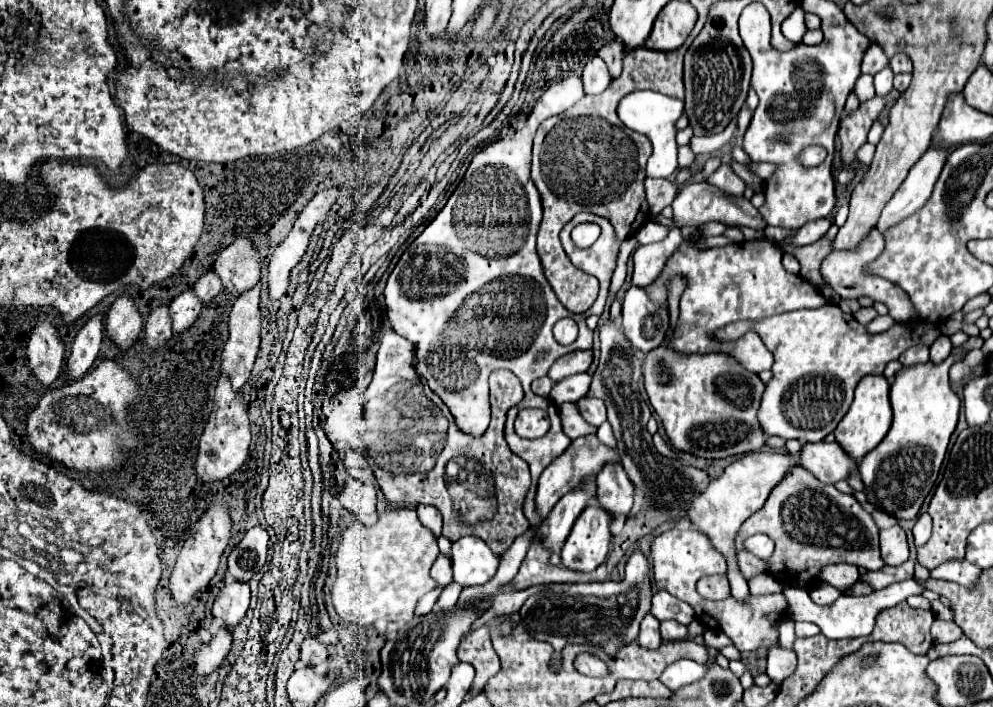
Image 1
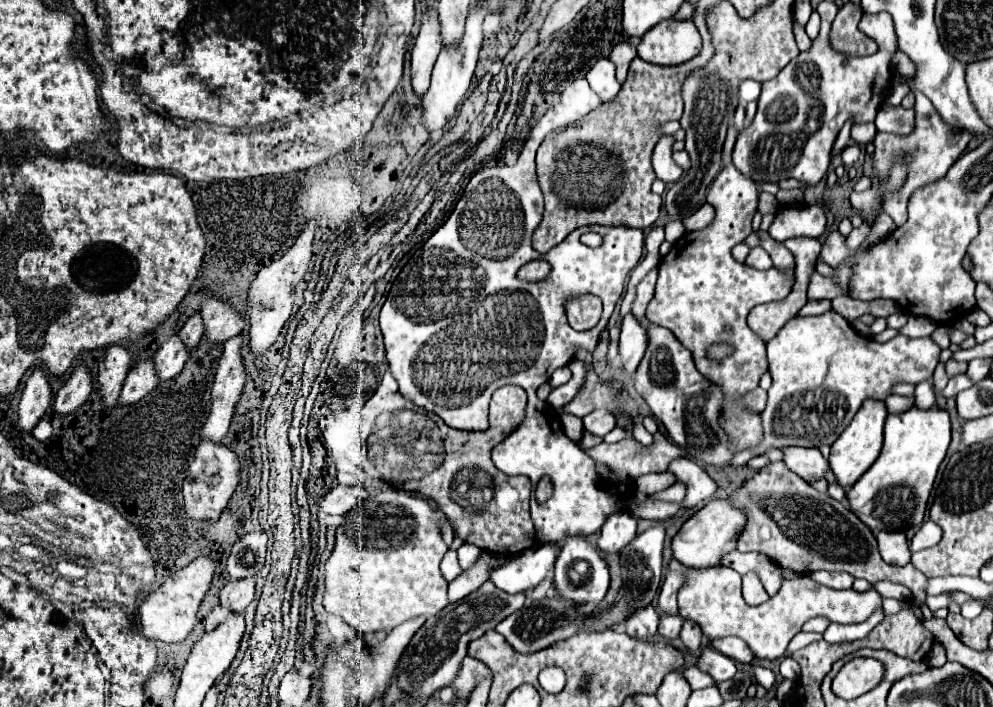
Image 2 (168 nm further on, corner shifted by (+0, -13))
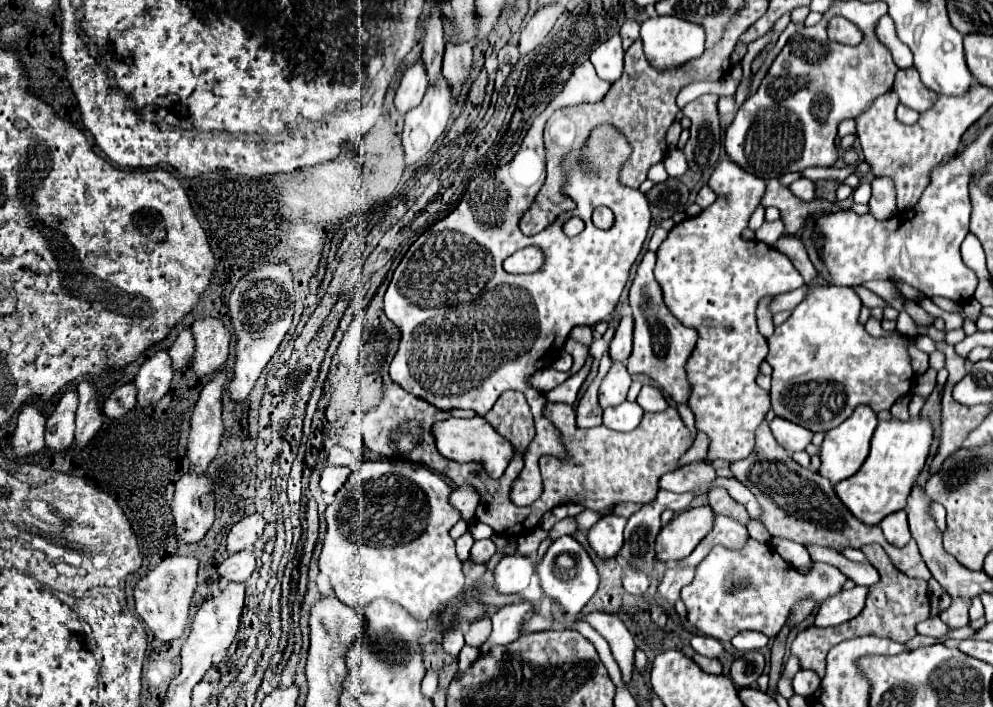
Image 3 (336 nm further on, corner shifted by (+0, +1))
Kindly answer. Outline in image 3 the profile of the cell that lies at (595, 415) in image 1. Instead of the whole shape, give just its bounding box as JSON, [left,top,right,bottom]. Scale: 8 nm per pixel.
[598,362,632,410]

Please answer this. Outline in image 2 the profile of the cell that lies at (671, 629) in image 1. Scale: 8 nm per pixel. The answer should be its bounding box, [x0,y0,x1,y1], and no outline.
[658,614,682,640]

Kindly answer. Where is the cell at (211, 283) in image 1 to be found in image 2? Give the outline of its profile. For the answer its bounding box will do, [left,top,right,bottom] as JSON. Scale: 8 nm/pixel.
[178,312,204,350]

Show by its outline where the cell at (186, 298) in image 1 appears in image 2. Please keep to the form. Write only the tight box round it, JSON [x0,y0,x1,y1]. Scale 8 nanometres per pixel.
[154,336,188,384]

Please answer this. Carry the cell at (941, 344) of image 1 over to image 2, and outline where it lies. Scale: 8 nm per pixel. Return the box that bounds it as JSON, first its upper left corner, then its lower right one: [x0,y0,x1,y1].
[914,380,936,410]

